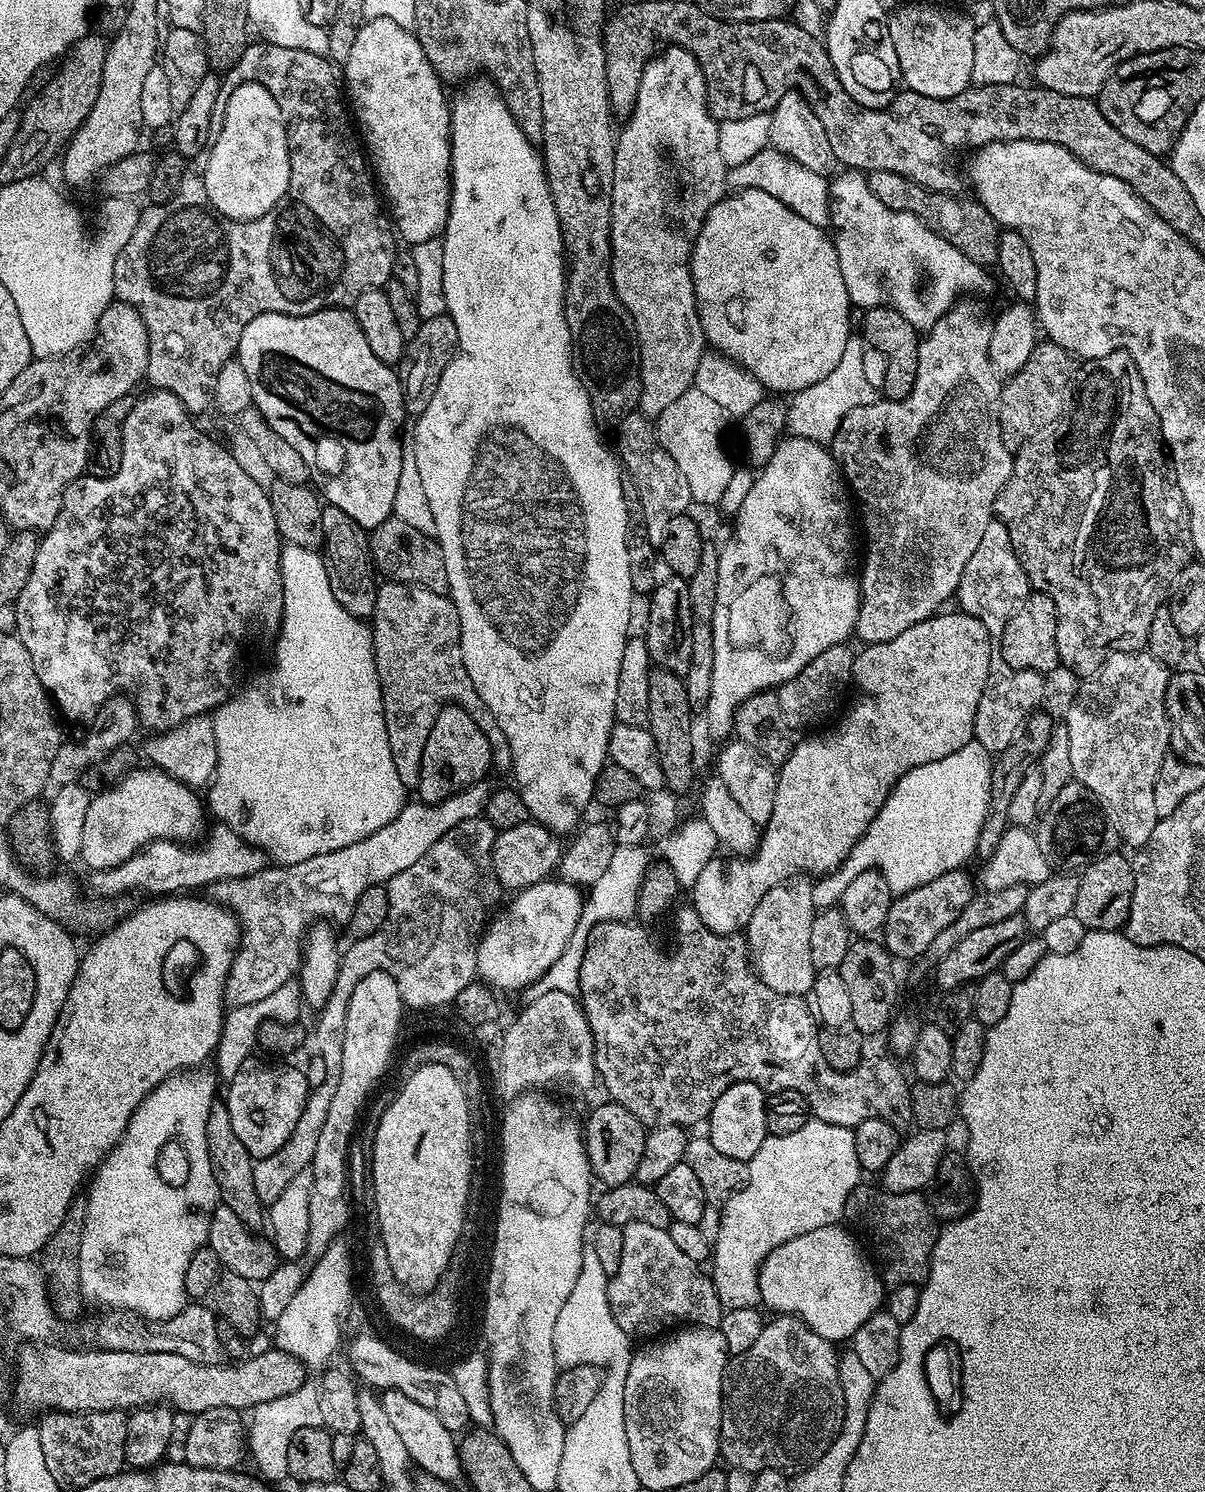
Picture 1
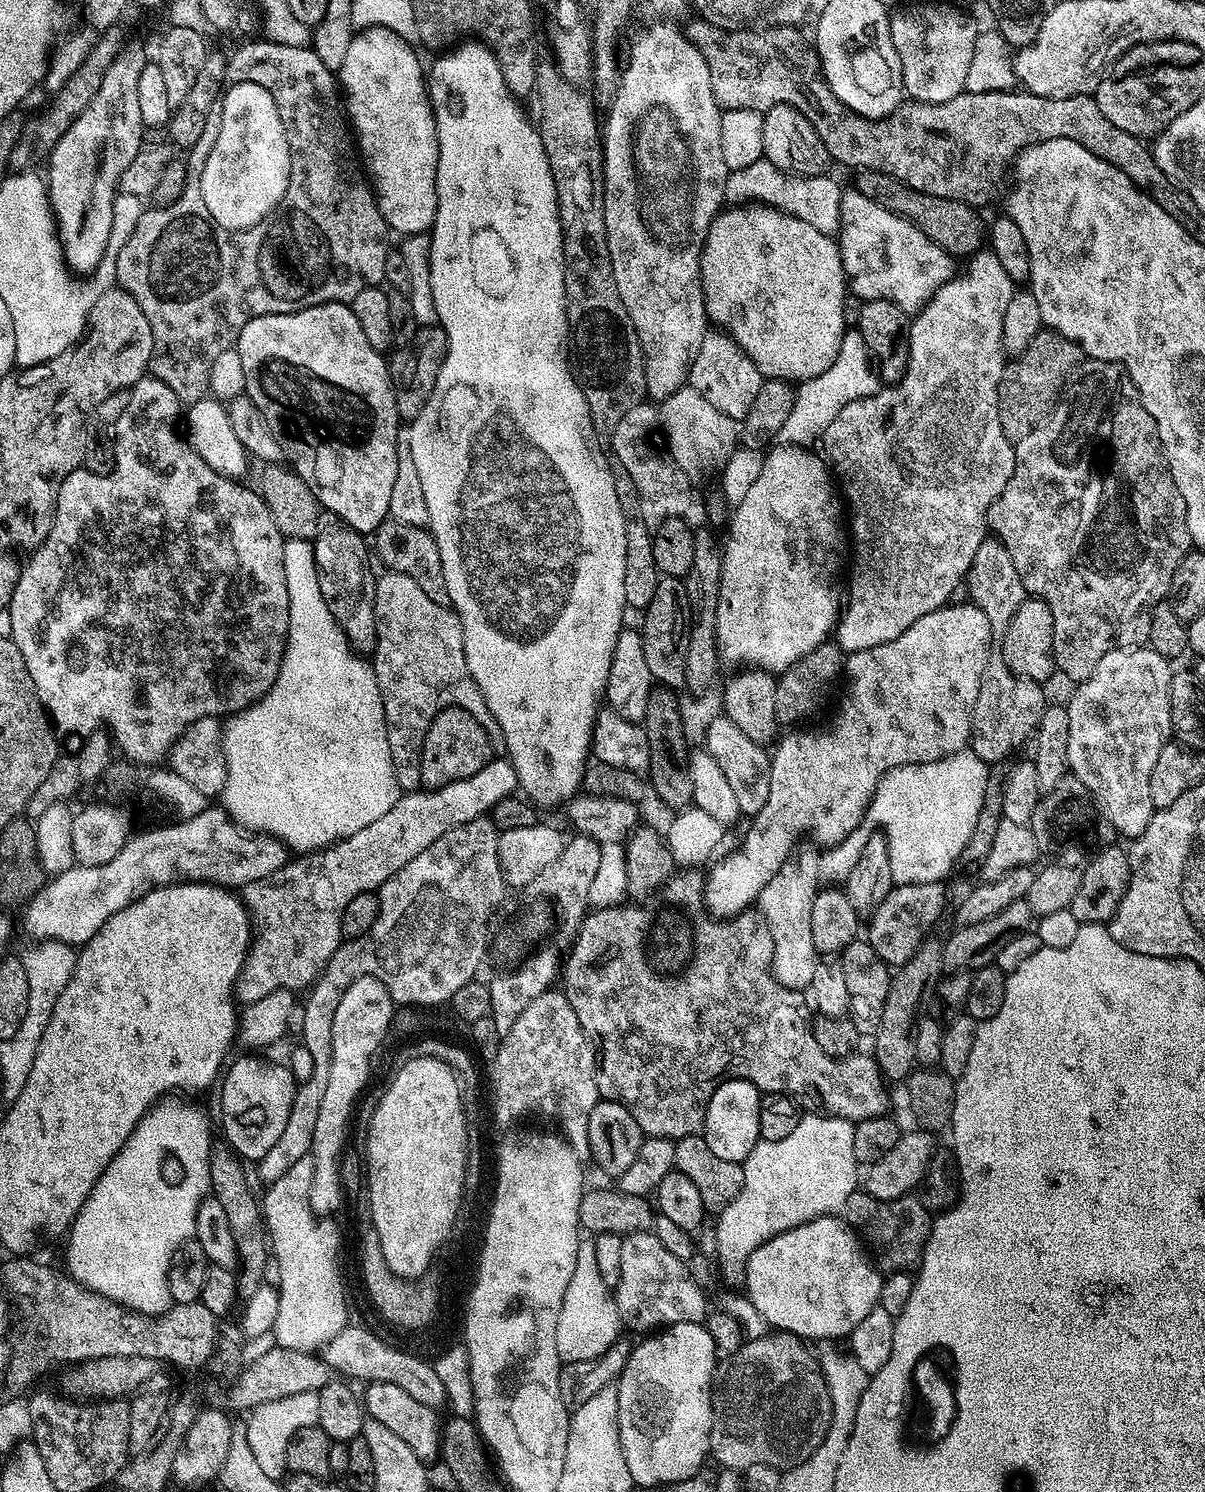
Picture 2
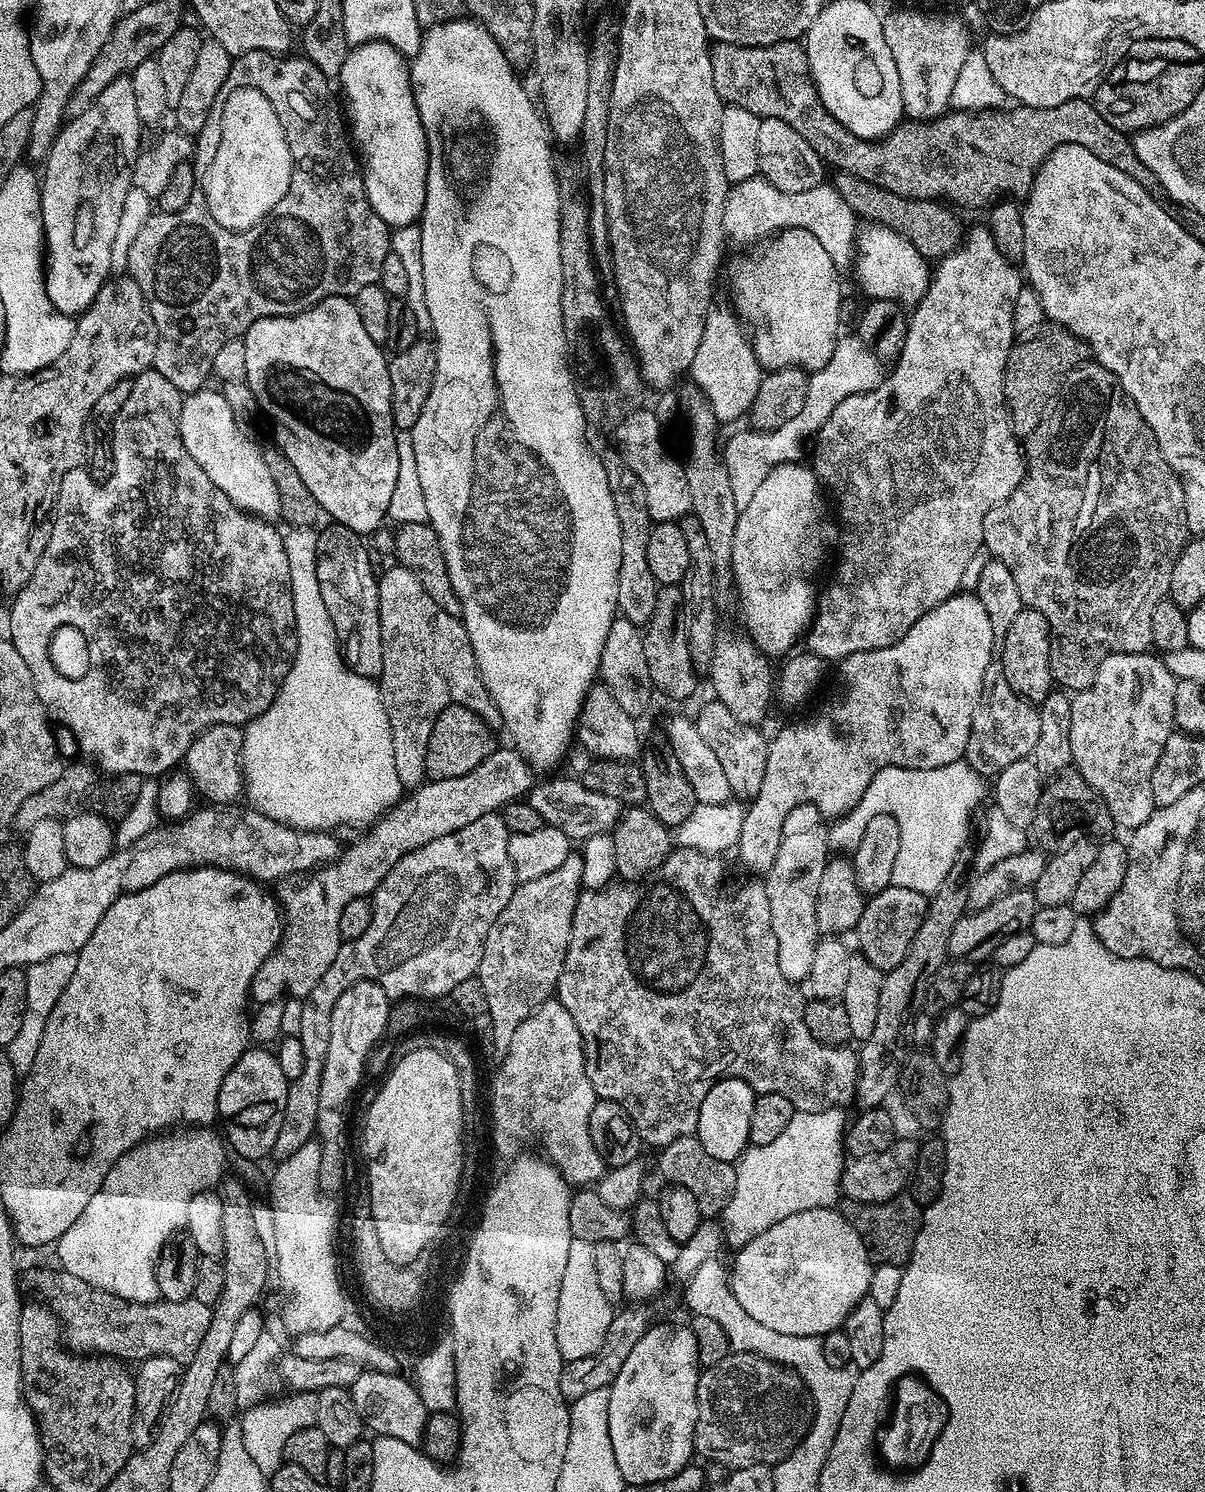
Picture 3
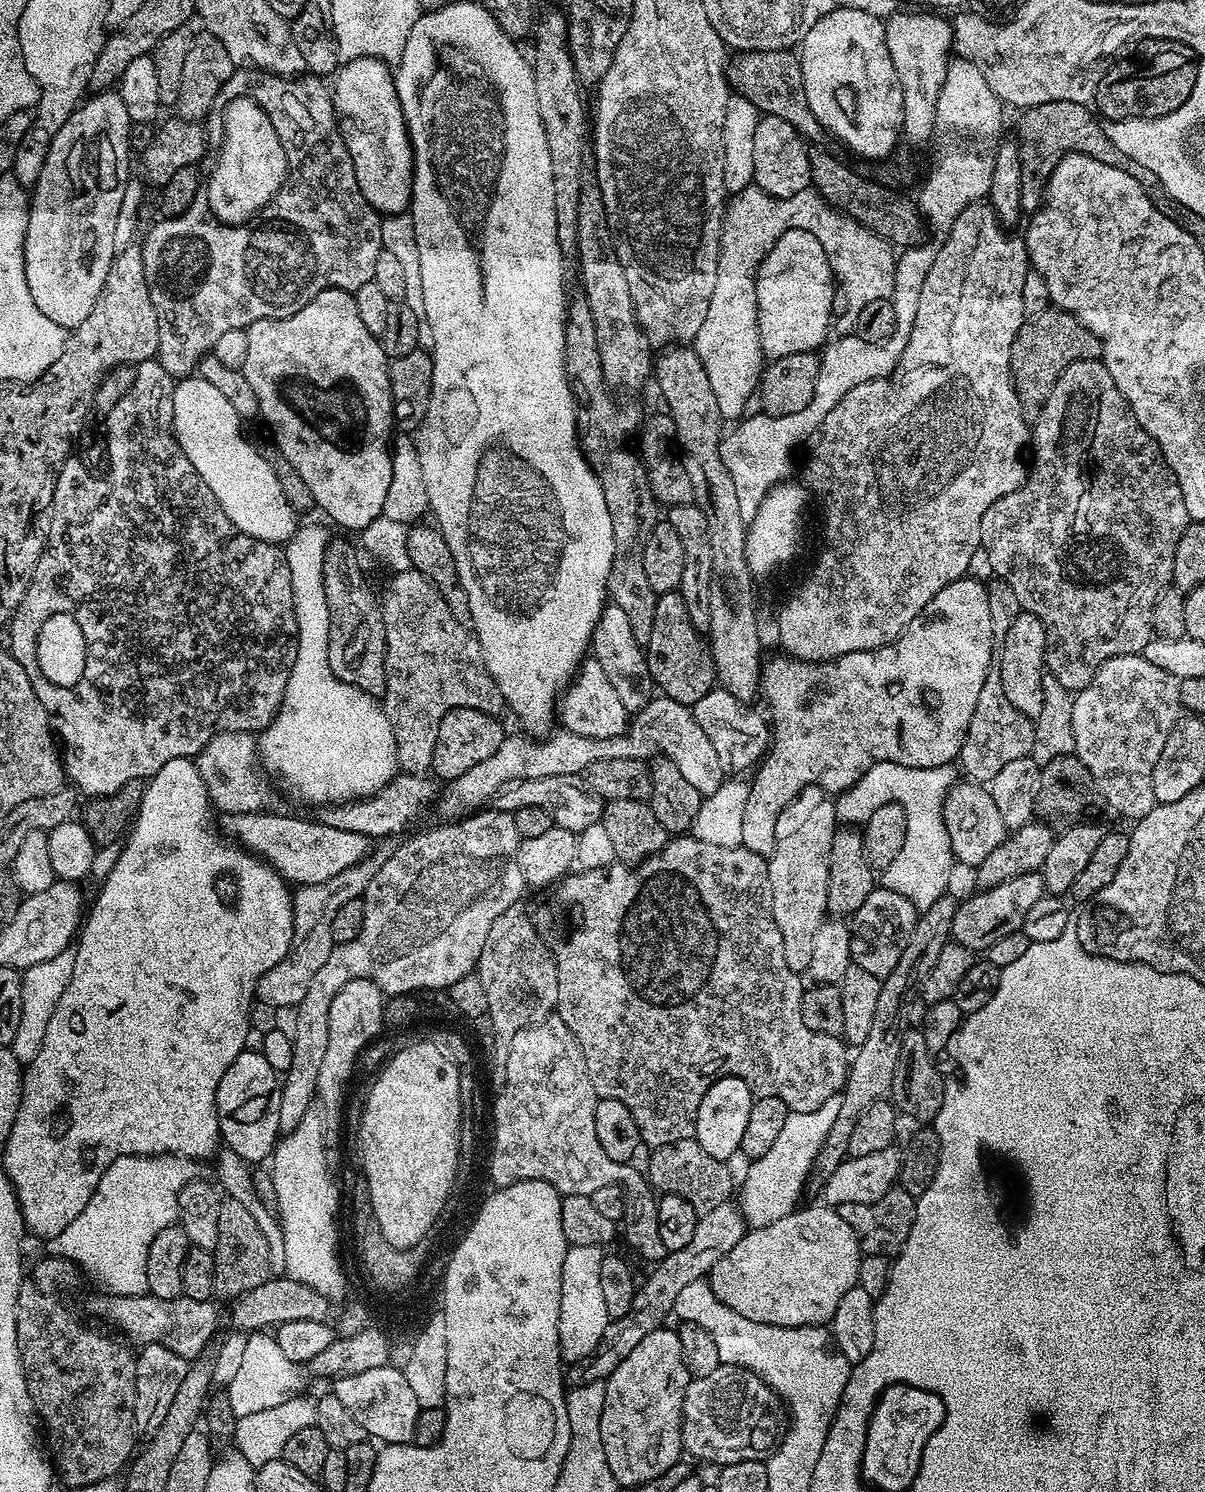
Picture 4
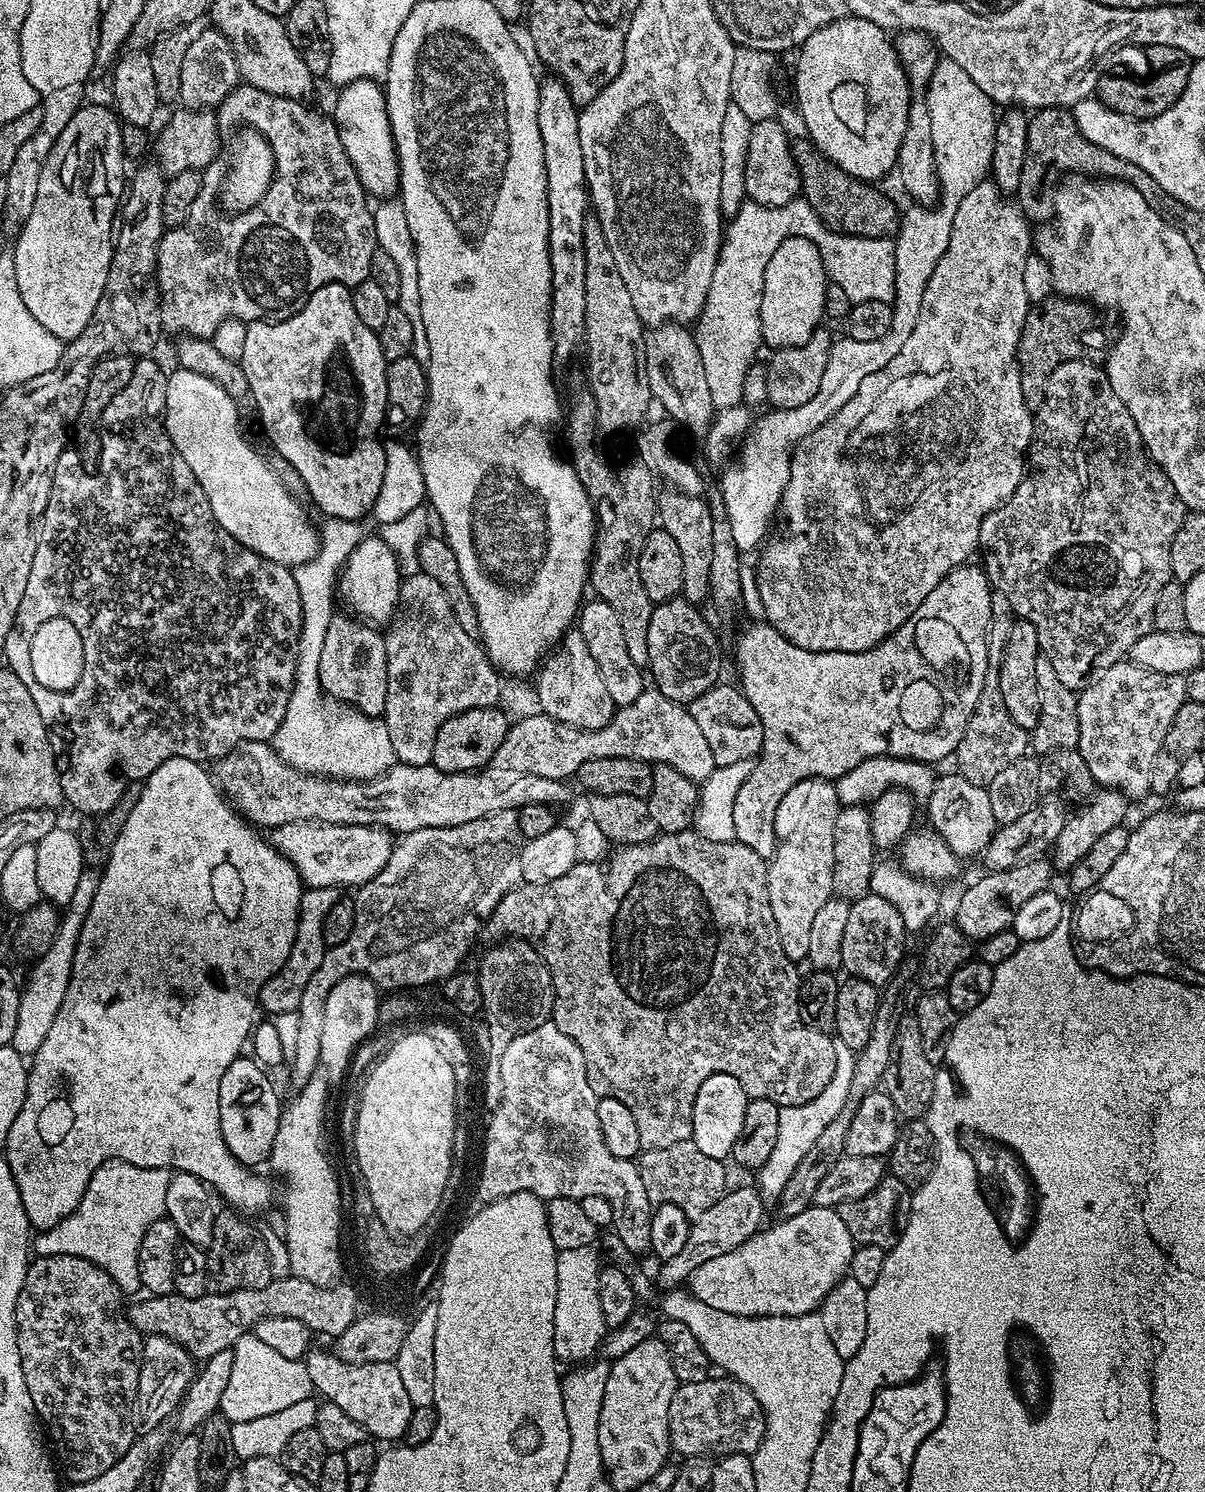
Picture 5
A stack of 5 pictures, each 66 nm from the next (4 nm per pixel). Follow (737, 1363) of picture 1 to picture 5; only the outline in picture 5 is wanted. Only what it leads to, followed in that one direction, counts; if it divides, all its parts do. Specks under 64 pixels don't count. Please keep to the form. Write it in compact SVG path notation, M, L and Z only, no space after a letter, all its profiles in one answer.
M709 1378L702 1382L681 1383L677 1387L674 1398L670 1402L670 1418L668 1419L670 1442L672 1443L671 1451L673 1453L681 1452L681 1457L684 1458L705 1454L711 1454L716 1458L733 1454L751 1454L755 1452L761 1440L764 1439L765 1426L760 1403L754 1398L752 1391L736 1380L723 1379Z

